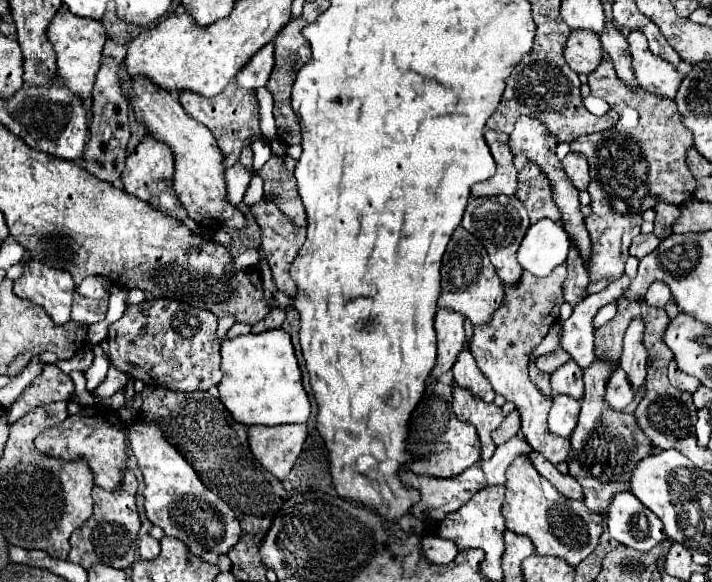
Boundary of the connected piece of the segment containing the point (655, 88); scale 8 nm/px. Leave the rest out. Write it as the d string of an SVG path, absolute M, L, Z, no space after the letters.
M638 29L628 33L628 45L632 55L632 69L640 87L650 93L674 99L682 83L676 67L672 67L662 57L654 57L646 45L646 37L642 37Z

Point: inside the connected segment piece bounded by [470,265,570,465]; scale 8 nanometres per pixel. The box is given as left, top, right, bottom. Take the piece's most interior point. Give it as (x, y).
(501, 348)

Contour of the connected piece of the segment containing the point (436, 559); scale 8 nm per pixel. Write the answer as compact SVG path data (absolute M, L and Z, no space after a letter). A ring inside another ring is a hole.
M426 535L426 537L422 537L422 553L432 563L450 563L456 557L458 549L448 539L442 539L436 535Z

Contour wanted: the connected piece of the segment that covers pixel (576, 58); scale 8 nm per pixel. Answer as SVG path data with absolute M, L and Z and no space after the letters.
M586 29L570 33L564 47L564 57L570 69L584 75L594 73L594 69L602 63L602 53L604 51L600 45L600 37Z

